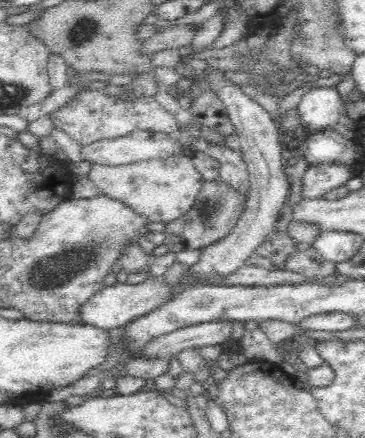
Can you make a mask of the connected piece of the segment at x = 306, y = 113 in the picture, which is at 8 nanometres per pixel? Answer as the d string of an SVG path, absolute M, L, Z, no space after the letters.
M317 87L312 88L306 92L299 101L298 106L295 107L296 115L300 118L301 132L303 134L310 133L311 131L318 132L325 128L333 127L339 119L342 112L342 101L339 92L335 87Z

